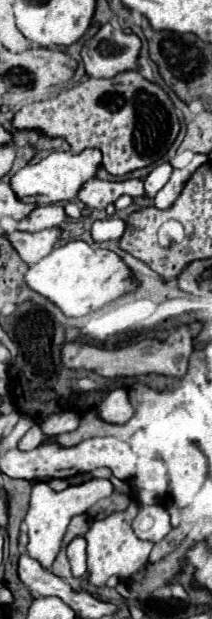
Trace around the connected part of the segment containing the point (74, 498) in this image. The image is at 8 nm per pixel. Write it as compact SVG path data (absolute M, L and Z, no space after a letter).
M92 478L88 482L82 482L78 486L68 486L62 492L52 490L46 482L36 482L32 486L32 498L30 498L30 510L26 514L26 532L28 532L28 554L32 558L36 558L44 568L50 568L52 562L56 560L60 548L62 548L62 540L64 534L68 530L68 524L74 516L88 512L88 508L98 502L100 498L110 496L112 490L112 482L106 478Z

